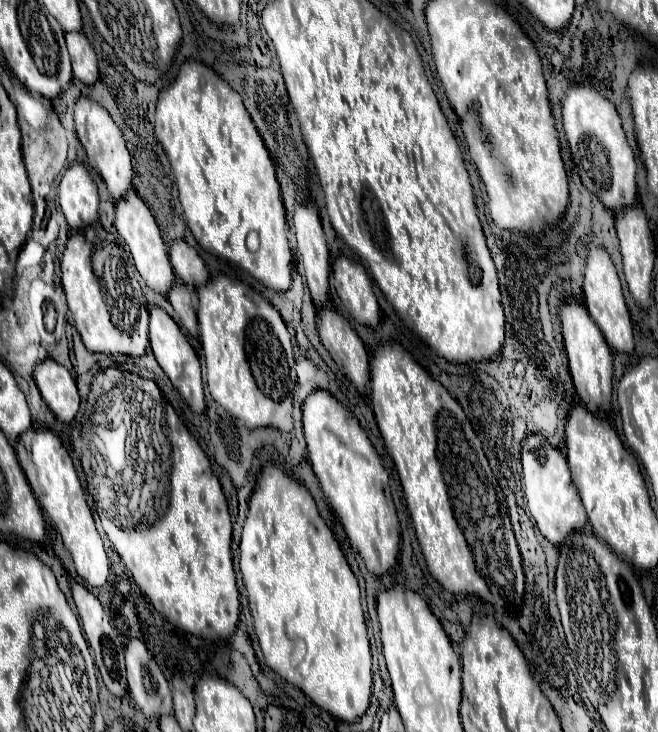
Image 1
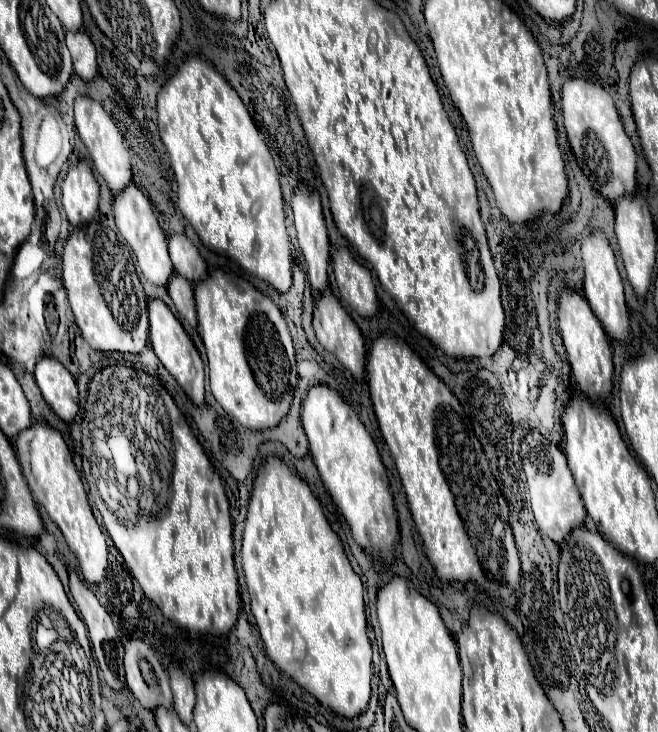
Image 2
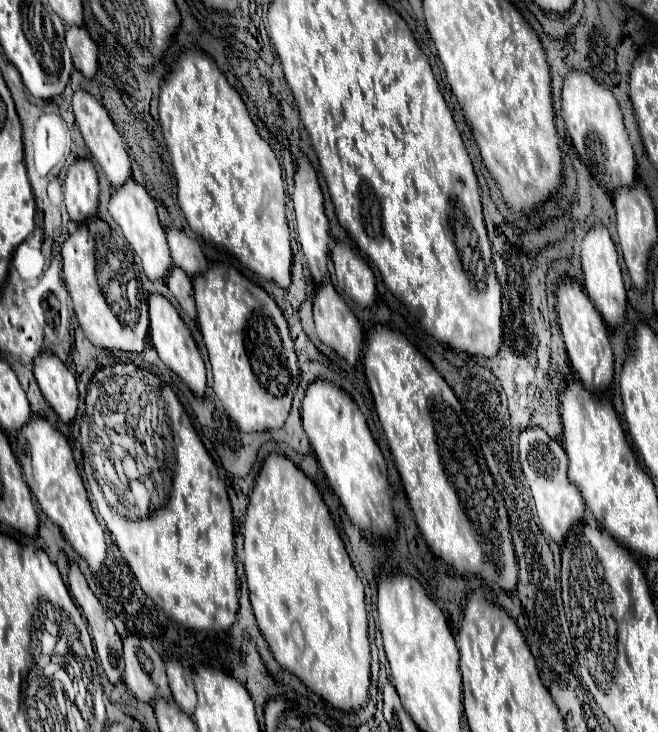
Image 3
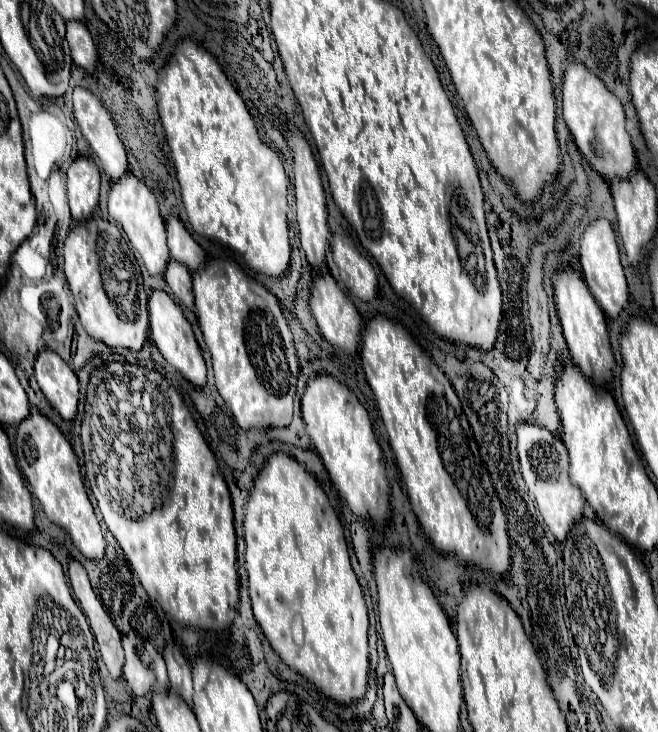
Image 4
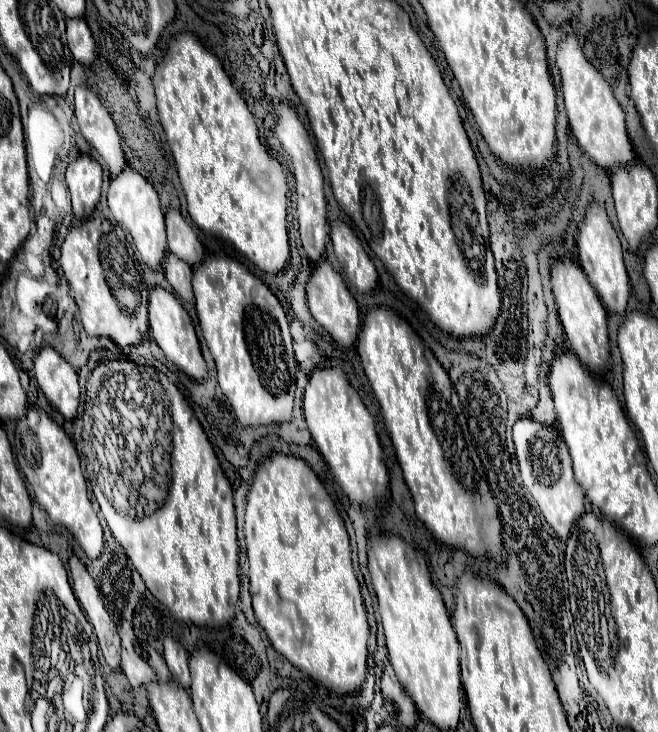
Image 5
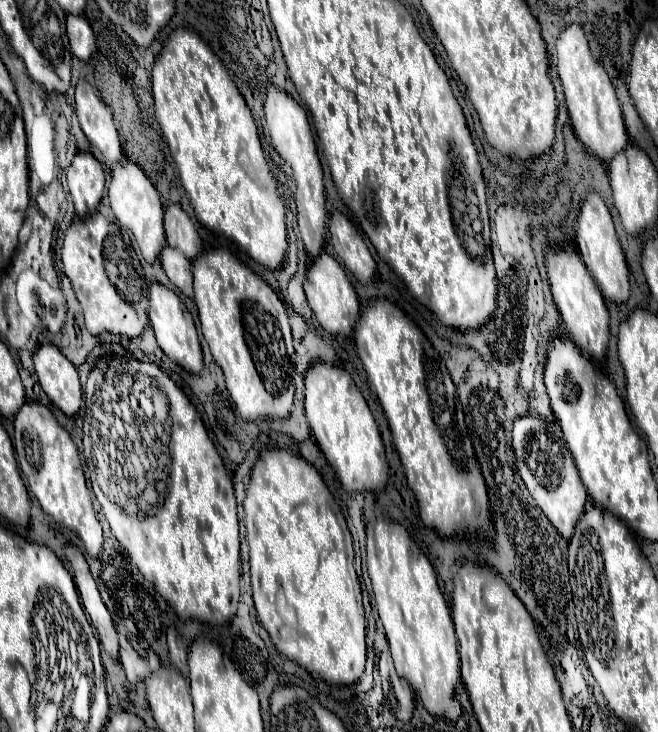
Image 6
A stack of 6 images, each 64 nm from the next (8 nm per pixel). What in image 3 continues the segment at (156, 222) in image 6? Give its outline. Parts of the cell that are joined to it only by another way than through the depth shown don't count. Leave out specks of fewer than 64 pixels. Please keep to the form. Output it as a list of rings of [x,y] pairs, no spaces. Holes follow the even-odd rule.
[[[128,180],[124,186],[116,188],[110,202],[108,202],[108,210],[114,218],[114,222],[120,226],[124,238],[128,240],[128,244],[134,248],[134,252],[140,256],[142,260],[142,268],[144,274],[148,276],[148,280],[164,280],[172,268],[172,256],[168,252],[168,244],[166,244],[166,232],[160,226],[158,220],[158,212],[156,212],[156,202],[152,200],[152,196],[134,180]]]

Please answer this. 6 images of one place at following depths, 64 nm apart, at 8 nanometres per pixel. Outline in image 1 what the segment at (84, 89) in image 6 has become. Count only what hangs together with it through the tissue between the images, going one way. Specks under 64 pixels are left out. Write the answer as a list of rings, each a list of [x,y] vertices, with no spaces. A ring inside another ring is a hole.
[[[78,98],[74,106],[74,122],[78,140],[82,142],[88,156],[88,164],[102,176],[112,200],[122,200],[132,188],[132,156],[126,148],[120,128],[114,124],[106,108],[102,108],[98,102],[92,102],[90,98]]]

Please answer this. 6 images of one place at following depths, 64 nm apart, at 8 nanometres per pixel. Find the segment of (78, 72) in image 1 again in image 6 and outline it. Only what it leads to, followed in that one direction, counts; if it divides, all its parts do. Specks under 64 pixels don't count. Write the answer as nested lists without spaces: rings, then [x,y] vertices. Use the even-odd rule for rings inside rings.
[[[72,14],[68,16],[66,36],[70,40],[72,54],[78,60],[88,60],[92,56],[92,52],[96,48],[96,40],[94,40],[94,32],[84,16],[72,16]]]

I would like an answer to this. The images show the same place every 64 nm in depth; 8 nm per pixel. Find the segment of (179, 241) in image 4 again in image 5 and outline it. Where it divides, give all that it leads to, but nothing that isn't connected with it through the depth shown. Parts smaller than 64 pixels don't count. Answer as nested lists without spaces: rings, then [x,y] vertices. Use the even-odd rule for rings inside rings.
[[[170,210],[166,214],[166,232],[168,232],[168,250],[174,256],[178,256],[190,266],[200,264],[204,256],[204,248],[196,238],[194,230],[190,228],[190,224],[184,220],[184,216],[178,210]]]

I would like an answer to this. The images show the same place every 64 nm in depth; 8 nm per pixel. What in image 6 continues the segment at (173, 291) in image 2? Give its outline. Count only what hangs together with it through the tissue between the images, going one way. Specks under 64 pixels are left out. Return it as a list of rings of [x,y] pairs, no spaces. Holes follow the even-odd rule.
[[[164,246],[160,252],[160,262],[170,278],[170,282],[186,296],[192,296],[192,262],[186,256],[170,246]]]

